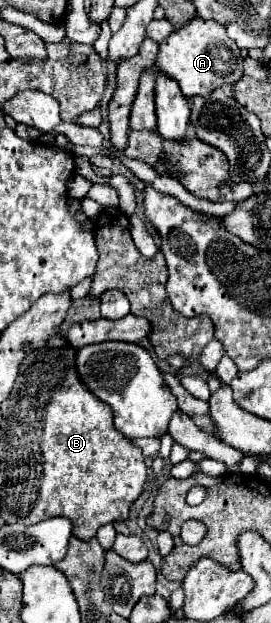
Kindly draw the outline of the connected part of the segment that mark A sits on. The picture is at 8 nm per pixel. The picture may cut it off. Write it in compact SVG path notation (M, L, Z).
M195 17L185 27L171 33L159 45L155 69L173 77L179 83L185 97L193 97L193 95L205 97L217 87L221 87L223 83L233 85L235 81L239 81L243 75L243 61L239 55L239 47L235 45L233 39L227 37L223 25Z

